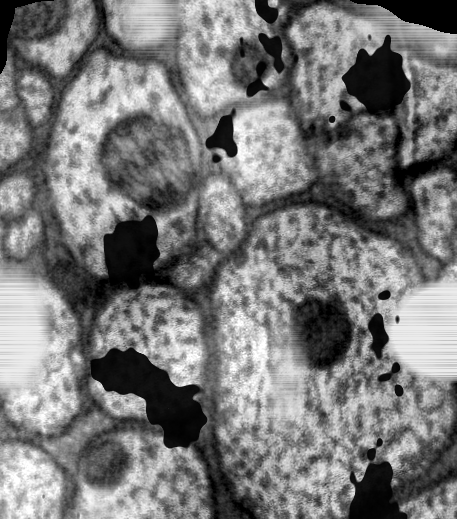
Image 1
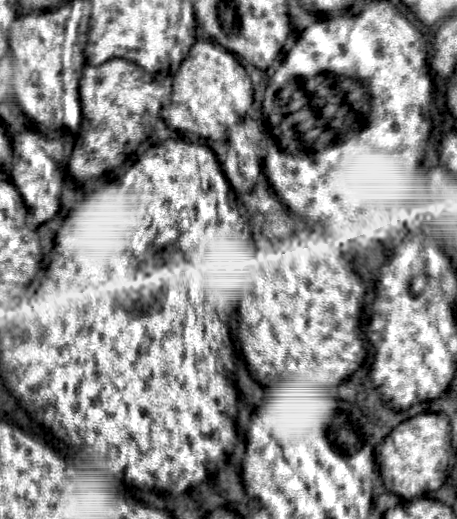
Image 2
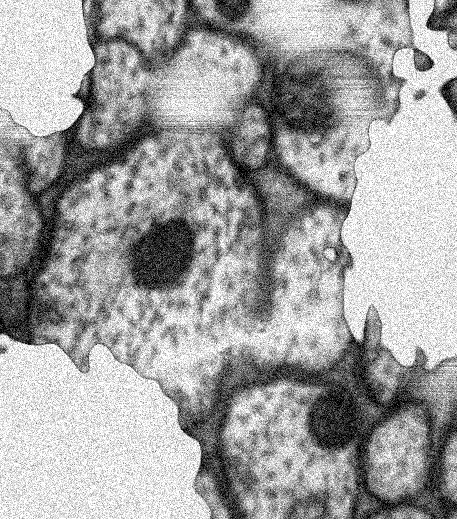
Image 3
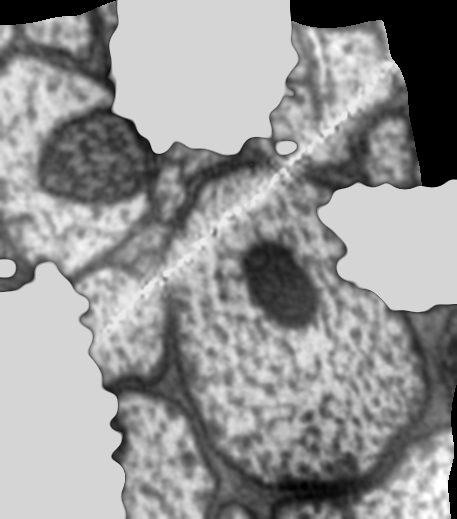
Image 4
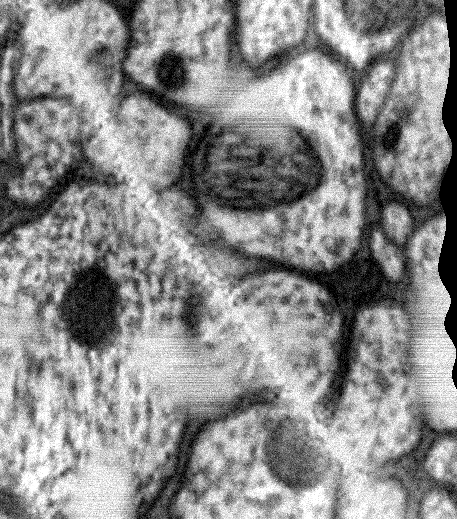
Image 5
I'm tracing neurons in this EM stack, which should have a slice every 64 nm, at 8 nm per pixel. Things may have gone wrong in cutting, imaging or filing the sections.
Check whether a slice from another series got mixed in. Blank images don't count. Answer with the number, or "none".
none

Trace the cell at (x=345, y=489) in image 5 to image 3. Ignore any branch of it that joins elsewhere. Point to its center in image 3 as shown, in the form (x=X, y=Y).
(x=396, y=455)

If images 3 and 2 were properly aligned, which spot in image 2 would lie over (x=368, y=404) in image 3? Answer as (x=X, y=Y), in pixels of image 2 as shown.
(x=381, y=417)

